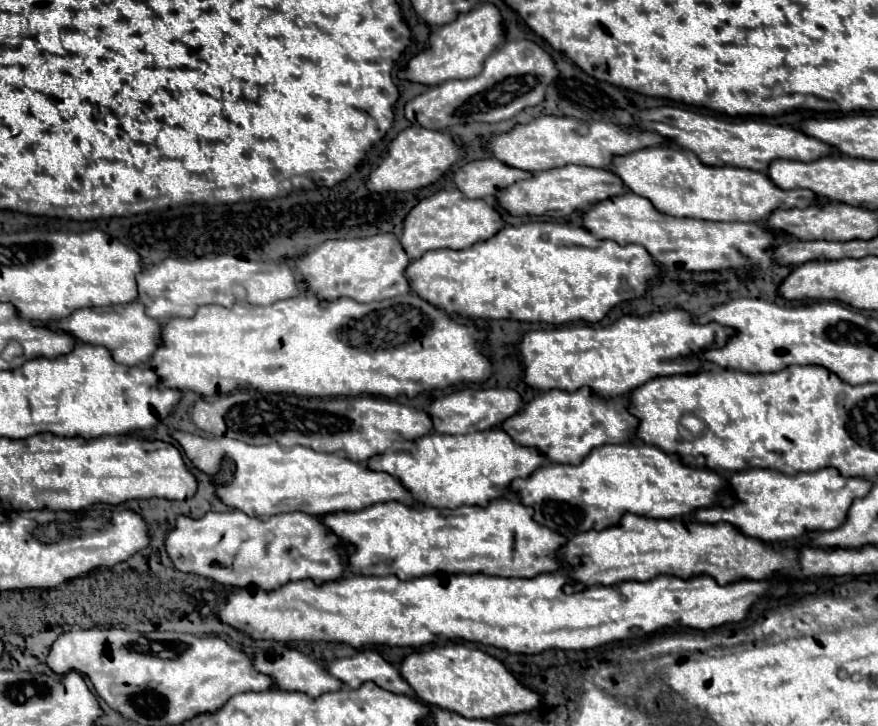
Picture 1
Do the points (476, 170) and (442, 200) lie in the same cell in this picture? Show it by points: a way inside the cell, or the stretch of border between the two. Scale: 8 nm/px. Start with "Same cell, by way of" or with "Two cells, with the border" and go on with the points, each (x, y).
Two cells, with the border (456, 188), (459, 189), (459, 191), (461, 191), (461, 193), (467, 199), (487, 200)

